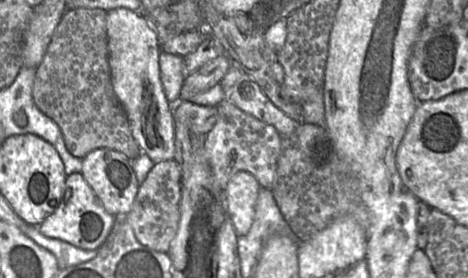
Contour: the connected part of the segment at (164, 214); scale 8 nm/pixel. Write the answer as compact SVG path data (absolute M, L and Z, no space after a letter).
M175 159L154 164L145 180L139 185L127 218L137 241L158 252L167 253L180 218L181 168Z

